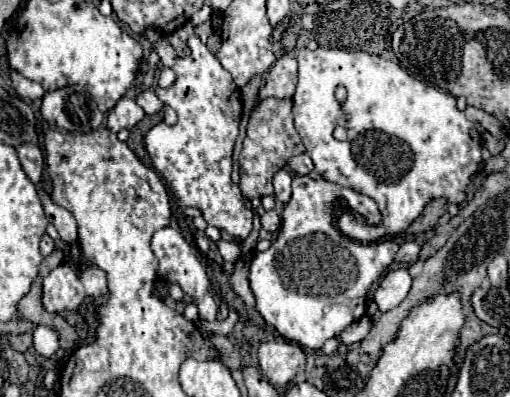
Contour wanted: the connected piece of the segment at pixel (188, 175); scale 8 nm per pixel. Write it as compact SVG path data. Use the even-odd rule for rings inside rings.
M164 37L154 45L162 65L176 73L176 83L170 89L158 87L156 95L164 105L174 107L178 113L178 123L176 127L168 127L166 123L152 127L144 137L146 151L152 161L156 161L156 169L174 169L172 173L178 173L178 177L166 177L164 181L178 197L180 205L198 207L208 225L224 229L234 237L246 239L252 231L254 213L244 205L240 187L230 179L232 151L242 113L240 89L234 85L232 75L224 71L220 61L200 39L190 39L188 45L188 57L178 57Z

